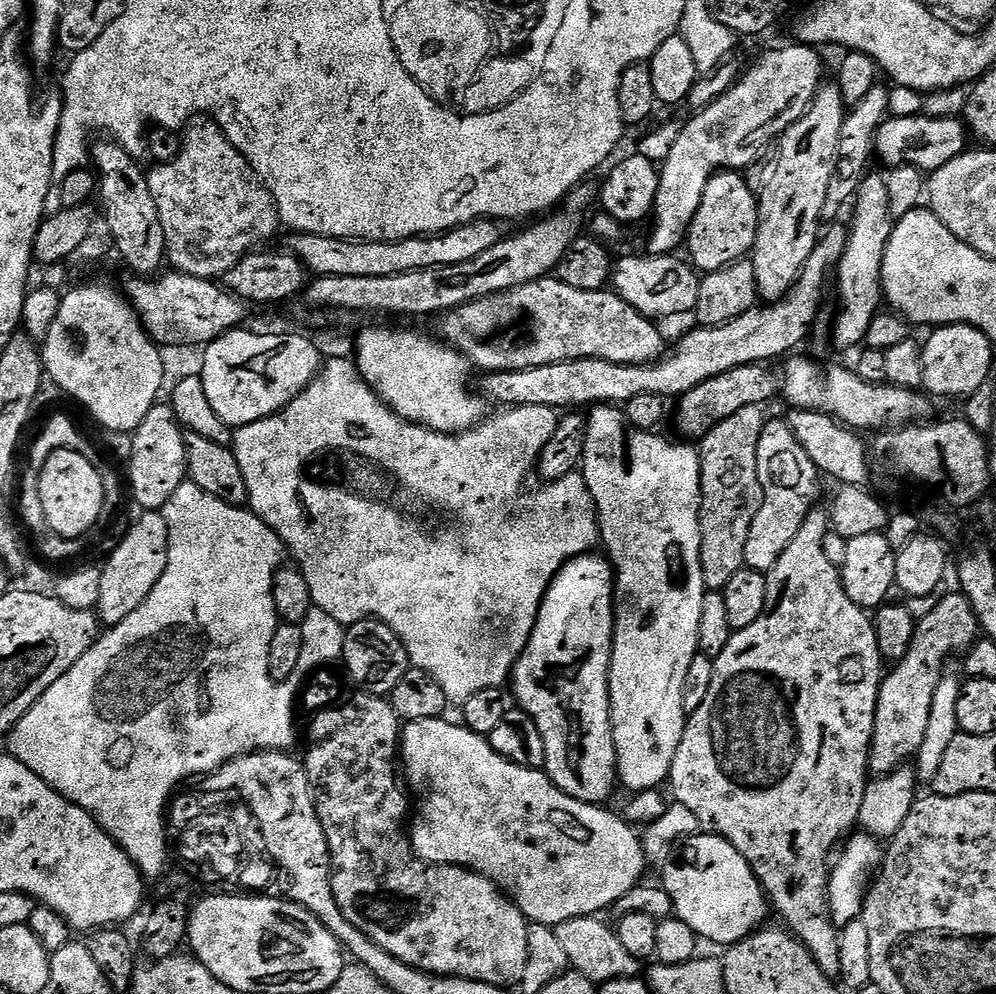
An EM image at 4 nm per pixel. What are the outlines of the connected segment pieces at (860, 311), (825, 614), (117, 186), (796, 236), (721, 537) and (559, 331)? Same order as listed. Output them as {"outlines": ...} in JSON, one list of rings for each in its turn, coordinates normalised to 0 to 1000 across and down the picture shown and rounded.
{"outlines":[[[[880,171],[872,172],[860,191],[858,207],[859,214],[855,217],[856,225],[853,225],[851,246],[837,275],[837,286],[839,282],[839,290],[843,293],[843,315],[839,318],[835,338],[843,350],[862,351],[870,343],[873,326],[880,318],[885,317],[884,306],[886,307],[888,302],[888,285],[884,282],[886,262],[898,228],[891,176],[883,177]]],[[[816,513],[811,518],[805,533],[797,537],[797,545],[789,549],[785,561],[781,561],[781,565],[775,570],[771,579],[771,612],[765,618],[765,622],[761,622],[757,630],[736,635],[733,646],[729,648],[729,654],[725,654],[725,658],[717,661],[717,686],[713,686],[713,698],[709,698],[709,706],[705,706],[705,710],[701,710],[701,714],[690,721],[681,759],[677,759],[673,790],[675,789],[675,797],[679,800],[676,801],[678,808],[689,811],[689,815],[694,815],[697,823],[701,823],[704,834],[733,847],[733,851],[737,851],[737,855],[741,855],[741,859],[749,863],[749,867],[757,875],[763,890],[767,893],[767,899],[771,902],[774,912],[778,916],[779,913],[783,916],[784,924],[788,926],[786,929],[803,949],[809,951],[820,972],[830,982],[839,984],[844,981],[844,939],[840,931],[835,929],[835,920],[831,915],[833,870],[845,846],[863,828],[865,803],[873,788],[871,761],[876,757],[878,718],[882,710],[886,683],[886,675],[884,676],[886,661],[882,654],[877,621],[868,613],[853,606],[847,593],[844,572],[839,571],[837,565],[833,565],[833,561],[829,561],[827,542],[831,540],[833,534],[833,519],[830,514],[823,514]]],[[[115,143],[107,144],[96,145],[93,149],[91,146],[90,165],[98,178],[98,201],[104,204],[102,217],[103,220],[104,217],[108,220],[106,233],[110,238],[111,248],[124,261],[126,268],[131,272],[130,275],[150,280],[156,279],[166,269],[169,248],[167,247],[167,235],[163,235],[163,219],[159,219],[159,206],[155,203],[155,195],[151,195],[149,173],[137,162],[140,160],[130,150]]],[[[828,84],[819,94],[811,114],[788,131],[781,142],[783,154],[771,186],[761,197],[763,222],[753,261],[761,280],[762,301],[787,301],[809,268],[809,262],[825,236],[825,207],[842,159],[842,136],[849,118],[849,106],[842,88]]],[[[749,408],[729,425],[721,425],[702,448],[703,457],[703,532],[705,533],[705,577],[707,591],[725,594],[741,573],[748,570],[749,541],[767,504],[761,473],[761,445],[769,426],[768,411]]],[[[547,280],[537,282],[528,288],[520,288],[511,294],[501,294],[495,298],[489,298],[483,302],[477,302],[471,306],[466,306],[462,310],[455,310],[453,314],[445,319],[446,335],[445,339],[458,349],[465,356],[470,358],[475,367],[482,368],[483,375],[491,374],[515,374],[516,372],[532,372],[536,368],[552,368],[560,364],[569,362],[583,362],[584,360],[596,360],[597,362],[607,362],[617,366],[657,366],[668,357],[667,338],[662,334],[660,327],[651,319],[637,312],[627,301],[618,297],[617,293],[607,292],[605,294],[593,294],[592,292],[576,292],[576,288],[566,286],[561,280]]]]}

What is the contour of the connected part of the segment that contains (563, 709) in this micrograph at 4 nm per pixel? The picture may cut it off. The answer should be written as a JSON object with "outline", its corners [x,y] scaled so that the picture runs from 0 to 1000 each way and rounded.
{"outline":[[[591,557],[589,559],[579,559],[567,569],[561,578],[554,584],[550,595],[546,598],[546,605],[540,616],[538,629],[532,638],[532,646],[528,654],[522,660],[517,671],[514,672],[512,681],[512,695],[518,702],[518,707],[524,713],[525,719],[538,725],[540,738],[544,738],[544,746],[548,751],[548,767],[546,773],[550,782],[561,791],[572,803],[580,803],[589,809],[605,810],[606,805],[614,801],[614,796],[620,793],[620,778],[618,775],[618,752],[614,741],[614,699],[610,691],[614,685],[614,639],[618,636],[618,614],[616,611],[616,601],[618,598],[618,580],[616,572],[605,558]]]}

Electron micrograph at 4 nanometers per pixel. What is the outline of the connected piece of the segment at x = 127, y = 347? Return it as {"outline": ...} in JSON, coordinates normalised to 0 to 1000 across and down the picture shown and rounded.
{"outline":[[[84,286],[81,290],[70,291],[68,295],[65,293],[60,300],[61,308],[58,310],[58,318],[50,328],[48,337],[42,342],[42,361],[47,381],[53,382],[66,397],[73,398],[82,409],[88,410],[89,416],[101,427],[101,432],[134,436],[143,425],[143,421],[147,421],[147,416],[151,416],[151,412],[162,401],[161,389],[165,386],[165,362],[161,359],[162,351],[149,337],[149,333],[145,331],[145,327],[142,326],[132,306],[117,291],[116,294],[108,286]]]}

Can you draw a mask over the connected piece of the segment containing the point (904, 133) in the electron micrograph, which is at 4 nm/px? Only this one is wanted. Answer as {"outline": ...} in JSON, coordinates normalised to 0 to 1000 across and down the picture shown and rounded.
{"outline":[[[927,115],[916,118],[896,117],[888,122],[888,125],[881,131],[881,141],[879,149],[879,160],[885,161],[889,165],[889,170],[895,171],[913,165],[919,169],[923,169],[929,175],[935,175],[943,171],[946,167],[950,167],[950,163],[958,163],[958,159],[962,159],[967,153],[973,152],[974,134],[964,119],[937,119],[937,117],[929,117]]]}

